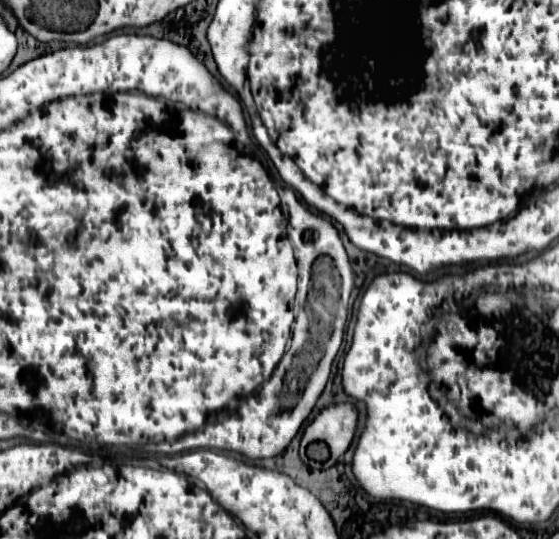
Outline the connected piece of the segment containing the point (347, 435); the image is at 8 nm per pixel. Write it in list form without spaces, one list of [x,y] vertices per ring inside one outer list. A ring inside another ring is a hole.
[[[335,403],[327,405],[319,411],[319,415],[305,427],[301,437],[301,459],[313,469],[329,469],[333,467],[339,457],[349,449],[353,435],[357,431],[357,407],[351,403]],[[311,441],[325,441],[331,447],[331,459],[325,463],[315,463],[305,459],[305,447]]]

